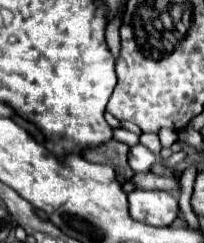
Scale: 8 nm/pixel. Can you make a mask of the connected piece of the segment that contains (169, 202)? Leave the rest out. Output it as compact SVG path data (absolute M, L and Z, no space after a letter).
M137 189L129 193L129 211L131 217L147 225L165 227L177 219L179 199L173 193L165 191L145 191Z

